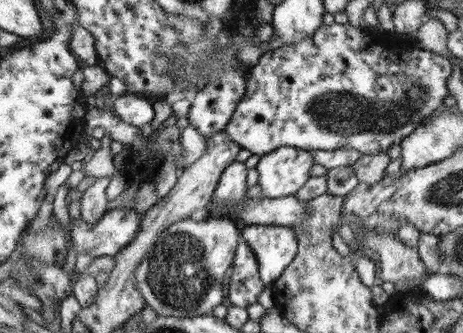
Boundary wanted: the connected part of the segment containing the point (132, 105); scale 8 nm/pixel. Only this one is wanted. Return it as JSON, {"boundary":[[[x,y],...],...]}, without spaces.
{"boundary":[[[124,93],[116,96],[113,109],[121,122],[140,128],[154,117],[151,102],[143,96]]]}

